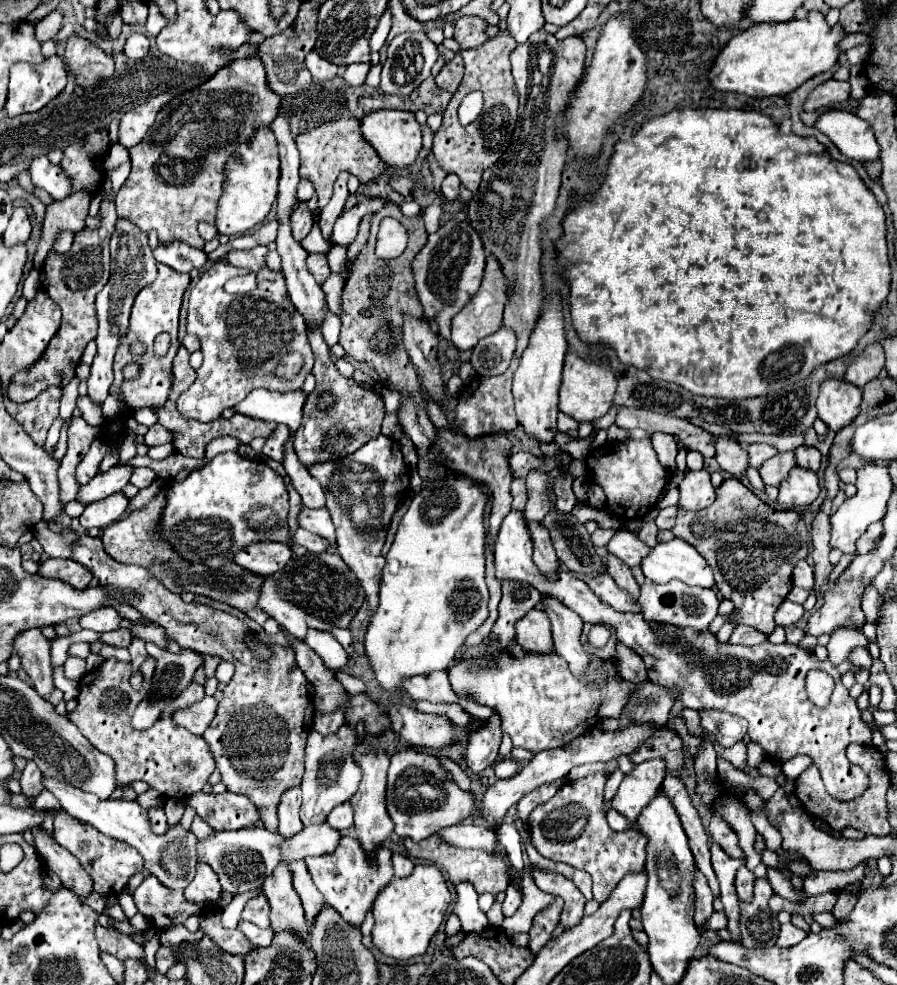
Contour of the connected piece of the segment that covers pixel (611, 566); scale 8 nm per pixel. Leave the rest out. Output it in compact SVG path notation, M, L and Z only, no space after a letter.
M612 554L608 556L608 574L616 580L616 584L618 584L620 588L624 588L624 590L630 594L632 600L638 600L638 596L640 596L640 586L636 584L630 568L628 568L622 560L616 560L616 556L612 556Z

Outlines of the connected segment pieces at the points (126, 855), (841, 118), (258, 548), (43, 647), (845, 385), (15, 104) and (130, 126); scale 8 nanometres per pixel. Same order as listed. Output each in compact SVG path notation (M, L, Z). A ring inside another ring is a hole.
M62 808L56 811L53 825L54 840L80 860L80 864L86 868L86 872L94 878L96 892L103 895L120 894L126 888L130 876L136 872L142 872L144 858L140 856L140 852L136 852L134 848L130 848L124 842L112 840L110 836L96 832L96 828L88 828L88 824L80 824L80 820L72 820L72 816L68 816L68 813L64 812Z
M828 110L818 116L814 126L826 134L832 144L846 156L860 162L880 158L880 148L866 120L842 110Z
M264 540L264 542L254 542L242 548L234 556L234 562L240 564L242 568L248 568L260 574L260 572L276 572L284 568L284 564L290 558L292 558L292 550L286 544Z
M40 628L24 632L16 638L14 652L22 658L22 668L32 678L36 692L42 698L48 698L54 690L52 682L52 664L50 664L50 642L44 638Z
M824 380L816 400L820 420L834 432L848 426L860 412L862 390L846 380Z
M54 54L50 58L46 58L40 64L28 64L28 62L16 62L10 68L10 86L8 86L8 100L4 110L8 112L8 116L20 116L26 112L38 112L40 108L44 108L50 100L54 100L66 86L68 80L68 70L64 60Z
M166 92L162 96L152 98L150 102L142 104L140 108L132 108L128 114L124 114L120 118L120 130L118 130L118 142L124 148L132 148L136 144L140 144L140 140L144 138L144 134L148 132L148 128L152 126L158 108L162 108L162 104L166 104L168 100L172 100L178 92Z

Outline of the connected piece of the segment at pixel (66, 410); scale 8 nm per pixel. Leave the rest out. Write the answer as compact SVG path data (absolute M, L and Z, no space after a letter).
M74 377L72 381L62 389L60 400L59 417L65 425L72 418L73 410L76 408L76 401L79 396L78 386L80 380Z

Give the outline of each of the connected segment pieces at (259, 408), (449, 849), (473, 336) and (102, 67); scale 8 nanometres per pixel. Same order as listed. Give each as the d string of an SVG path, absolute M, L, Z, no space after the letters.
M258 388L258 390L252 390L242 402L238 402L234 406L234 412L244 414L248 418L286 424L290 428L290 434L294 436L302 422L304 400L306 396L302 394L302 390L280 394L280 392Z
M430 836L428 840L422 840L422 844L416 844L414 840L404 840L406 853L408 857L419 864L421 862L431 862L436 864L442 872L448 872L448 878L452 884L460 884L460 882L470 882L478 894L490 892L490 894L498 894L504 892L508 886L508 872L504 872L504 860L496 860L496 856L484 856L484 852L480 850L462 850L462 848L454 848L446 842L440 840L440 836Z
M494 256L486 258L486 270L484 270L484 280L478 290L478 294L468 302L468 308L460 310L452 318L452 342L456 344L458 350L472 350L482 338L488 334L494 334L502 326L502 312L506 304L506 280L504 274L500 272L500 264L496 264Z
M70 36L64 52L64 60L76 74L80 86L94 86L96 82L114 74L114 60L86 38Z

